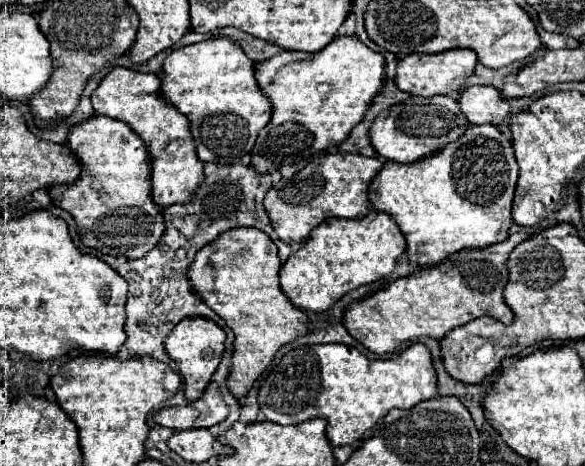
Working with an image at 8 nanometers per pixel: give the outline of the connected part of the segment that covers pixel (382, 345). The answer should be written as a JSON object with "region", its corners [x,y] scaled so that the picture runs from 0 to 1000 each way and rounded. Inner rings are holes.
{"region":[[[872,502],[858,524],[838,532],[800,532],[779,541],[769,558],[752,562],[742,575],[728,575],[697,592],[687,592],[660,618],[639,627],[632,639],[602,648],[588,665],[585,695],[639,760],[663,760],[667,734],[691,734],[715,721],[735,721],[752,730],[779,700],[793,700],[810,682],[841,678],[855,691],[875,691],[875,665],[862,648],[862,614],[868,605],[865,558],[879,528],[899,515],[903,502]]]}

